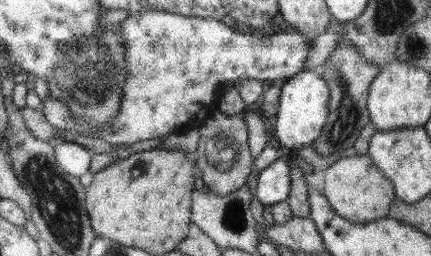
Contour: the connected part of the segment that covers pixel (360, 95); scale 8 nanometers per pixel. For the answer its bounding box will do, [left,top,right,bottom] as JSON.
[313,41,382,157]

